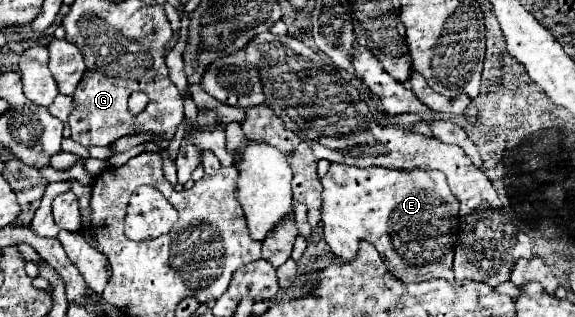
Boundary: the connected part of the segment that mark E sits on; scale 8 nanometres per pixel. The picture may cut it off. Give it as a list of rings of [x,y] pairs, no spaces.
[[[331,164],[321,180],[323,206],[321,222],[331,252],[351,260],[357,242],[371,242],[387,262],[387,270],[403,280],[415,278],[453,278],[453,246],[457,242],[457,198],[453,198],[445,176],[439,170],[393,170],[357,168]]]

